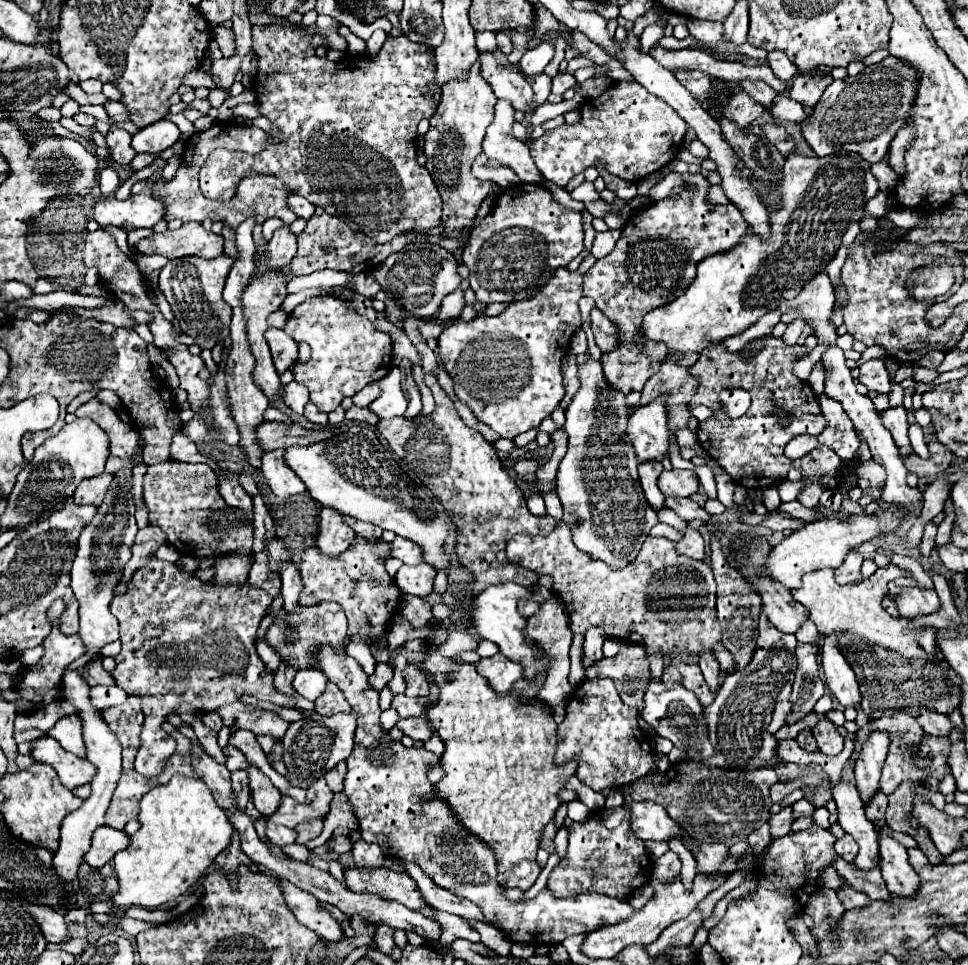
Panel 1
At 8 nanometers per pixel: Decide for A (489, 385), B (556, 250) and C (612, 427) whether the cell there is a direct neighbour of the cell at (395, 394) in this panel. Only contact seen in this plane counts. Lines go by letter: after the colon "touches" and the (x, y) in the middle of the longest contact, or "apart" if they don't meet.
A: apart
B: apart
C: apart

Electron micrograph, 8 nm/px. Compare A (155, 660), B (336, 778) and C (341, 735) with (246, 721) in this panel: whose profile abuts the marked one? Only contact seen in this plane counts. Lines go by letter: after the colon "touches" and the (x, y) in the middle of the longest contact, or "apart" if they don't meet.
A: touches (227, 703)
B: apart
C: touches (285, 732)

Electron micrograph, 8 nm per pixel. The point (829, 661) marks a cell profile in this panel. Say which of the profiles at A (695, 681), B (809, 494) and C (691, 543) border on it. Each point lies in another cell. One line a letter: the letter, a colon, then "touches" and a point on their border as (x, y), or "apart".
A: apart
B: apart
C: apart

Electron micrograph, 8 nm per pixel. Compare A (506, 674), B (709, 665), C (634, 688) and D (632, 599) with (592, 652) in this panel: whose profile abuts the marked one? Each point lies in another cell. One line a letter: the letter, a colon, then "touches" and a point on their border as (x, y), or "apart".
A: apart
B: apart
C: touches (594, 663)
D: touches (600, 630)

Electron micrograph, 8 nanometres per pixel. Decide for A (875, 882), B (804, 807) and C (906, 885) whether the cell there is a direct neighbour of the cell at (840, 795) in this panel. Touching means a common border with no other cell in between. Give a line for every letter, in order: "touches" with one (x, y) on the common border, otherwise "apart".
A: touches (864, 870)
B: apart
C: touches (878, 844)

